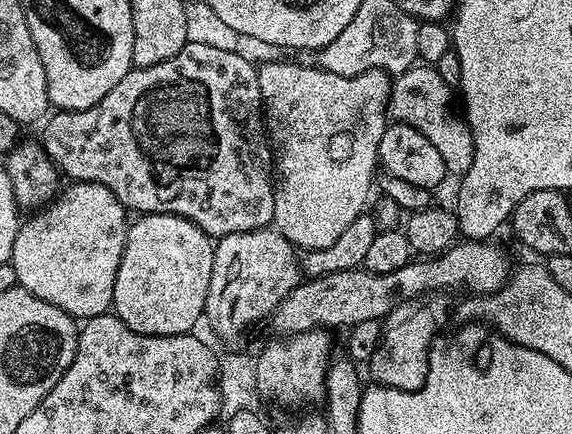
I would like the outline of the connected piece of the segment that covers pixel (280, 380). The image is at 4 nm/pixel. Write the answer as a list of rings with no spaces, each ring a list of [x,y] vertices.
[[[314,329],[273,338],[255,358],[258,397],[279,406],[299,406],[295,408],[320,401],[325,396],[325,372],[333,356],[328,334],[324,329]]]

